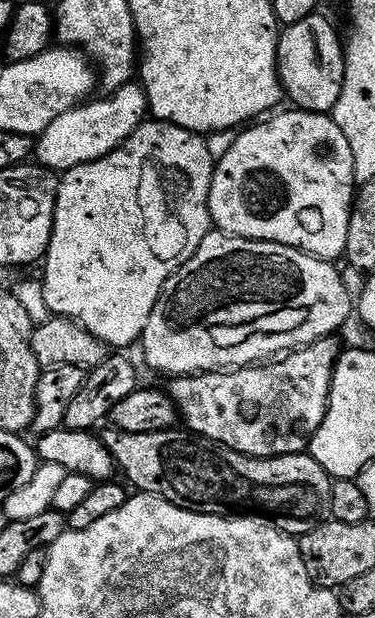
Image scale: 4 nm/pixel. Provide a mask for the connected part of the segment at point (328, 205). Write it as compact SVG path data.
M280 110L275 113L280 115L267 117L272 119L264 118L244 126L238 132L240 135L224 149L223 156L214 160L215 168L209 181L207 198L211 222L226 235L273 241L296 247L318 259L335 261L343 255L345 249L351 201L357 190L353 173L353 149L349 149L345 133L341 133L330 114L290 110Z

